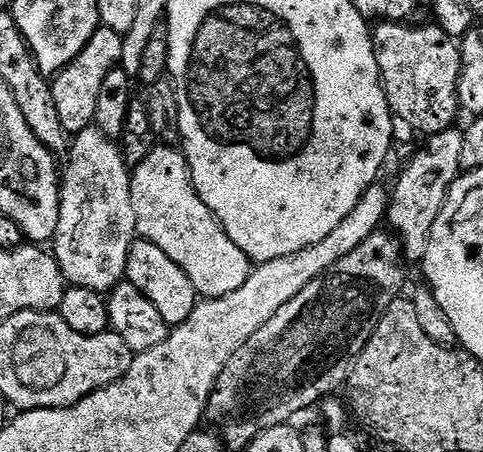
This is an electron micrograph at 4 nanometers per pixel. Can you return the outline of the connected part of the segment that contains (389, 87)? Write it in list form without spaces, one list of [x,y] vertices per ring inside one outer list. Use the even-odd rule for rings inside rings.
[[[382,20],[372,26],[373,47],[377,50],[377,62],[381,68],[381,81],[394,114],[405,121],[413,120],[424,135],[442,133],[454,126],[457,113],[462,112],[461,98],[457,95],[461,78],[461,47],[446,29],[436,23],[421,25],[418,29],[409,23]]]

